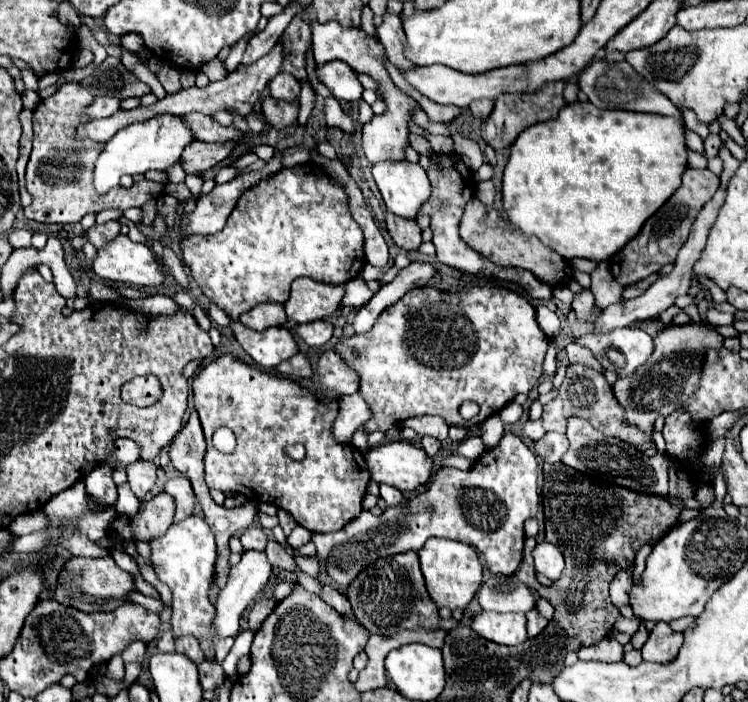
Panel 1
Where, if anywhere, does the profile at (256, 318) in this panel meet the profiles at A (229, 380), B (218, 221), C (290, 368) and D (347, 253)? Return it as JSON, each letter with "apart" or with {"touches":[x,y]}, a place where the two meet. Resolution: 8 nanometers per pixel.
{"A":"apart","B":"apart","C":"apart","D":{"touches":[260,304]}}

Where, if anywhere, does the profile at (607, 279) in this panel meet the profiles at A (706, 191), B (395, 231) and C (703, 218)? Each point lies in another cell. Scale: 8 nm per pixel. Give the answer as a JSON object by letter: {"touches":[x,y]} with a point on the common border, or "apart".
{"A":{"touches":[613,276]},"B":"apart","C":{"touches":[609,304]}}

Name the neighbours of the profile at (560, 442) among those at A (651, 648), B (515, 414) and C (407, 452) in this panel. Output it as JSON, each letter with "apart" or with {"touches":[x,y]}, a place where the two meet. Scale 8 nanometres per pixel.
{"A":"apart","B":"apart","C":"apart"}

